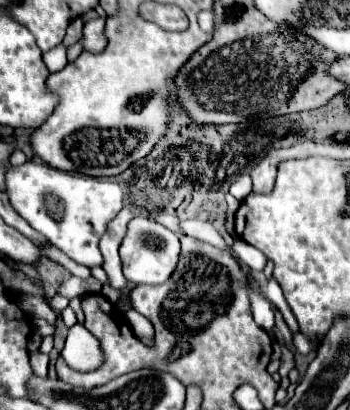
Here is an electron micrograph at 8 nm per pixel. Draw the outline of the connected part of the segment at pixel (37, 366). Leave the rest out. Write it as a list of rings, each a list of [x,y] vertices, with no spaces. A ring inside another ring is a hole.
[[[33,352],[31,354],[31,368],[35,374],[39,376],[47,376],[47,368],[49,368],[49,356],[43,352]]]

